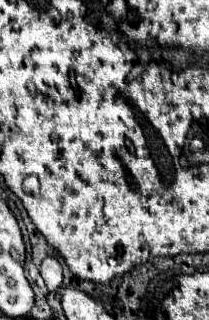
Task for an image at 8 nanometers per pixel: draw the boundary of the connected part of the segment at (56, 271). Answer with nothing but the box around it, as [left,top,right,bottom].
[41,258,63,294]

